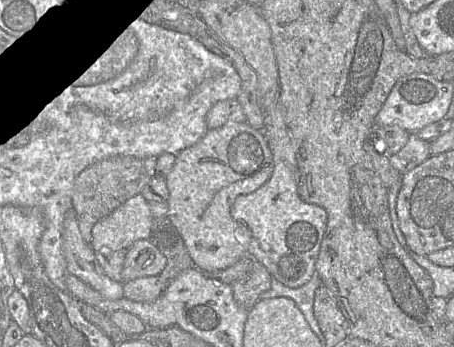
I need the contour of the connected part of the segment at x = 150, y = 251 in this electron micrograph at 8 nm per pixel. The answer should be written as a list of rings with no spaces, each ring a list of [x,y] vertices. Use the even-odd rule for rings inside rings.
[[[148,238],[137,240],[126,251],[122,281],[159,275],[165,265],[165,256]]]

